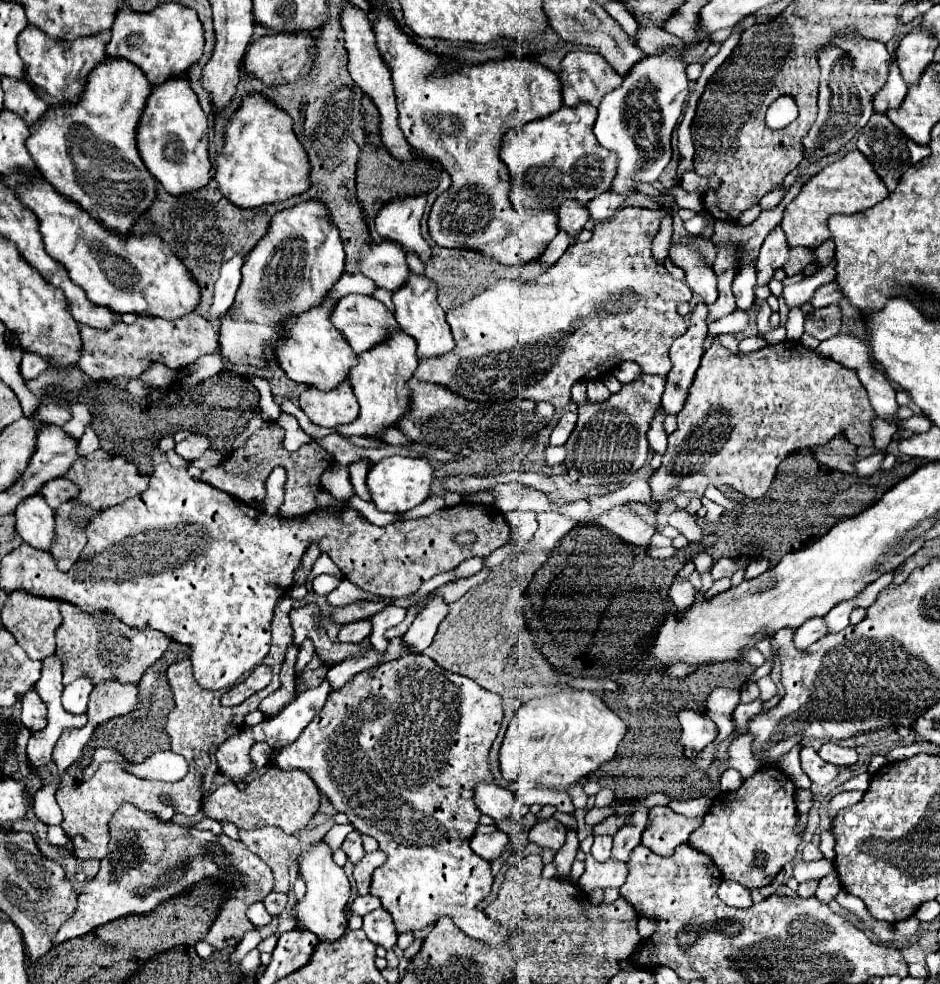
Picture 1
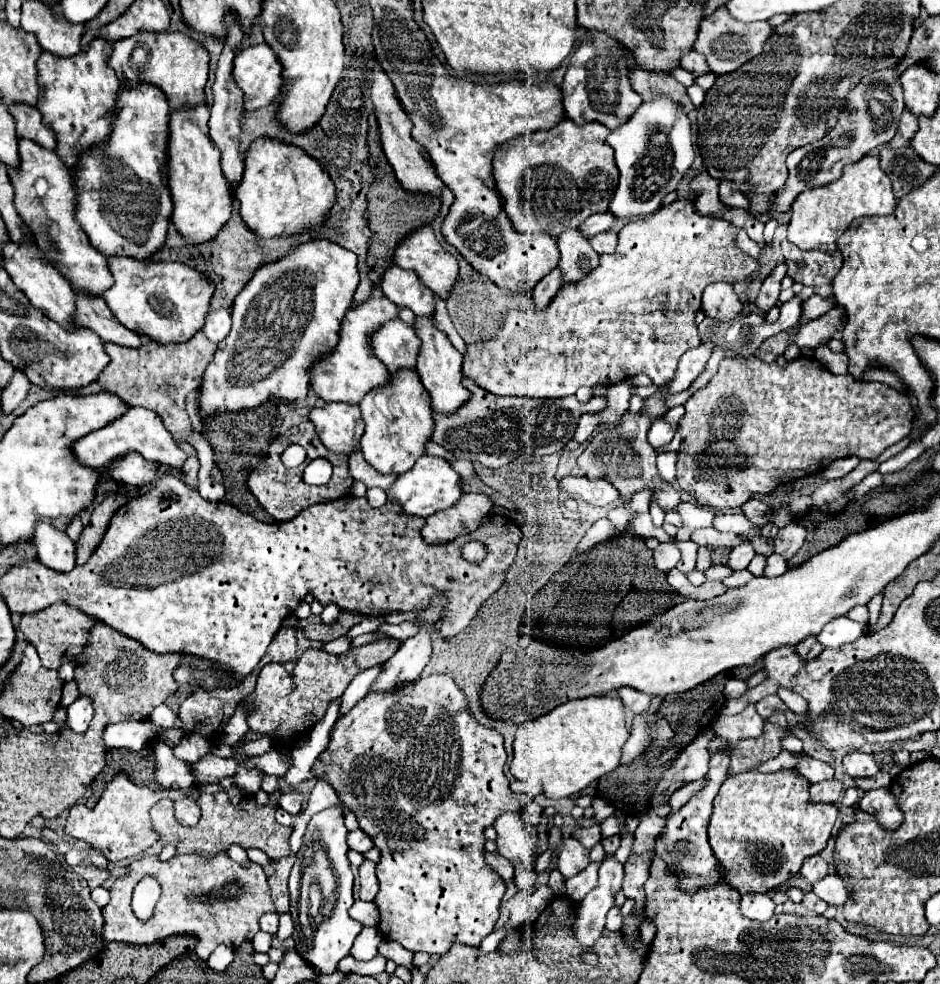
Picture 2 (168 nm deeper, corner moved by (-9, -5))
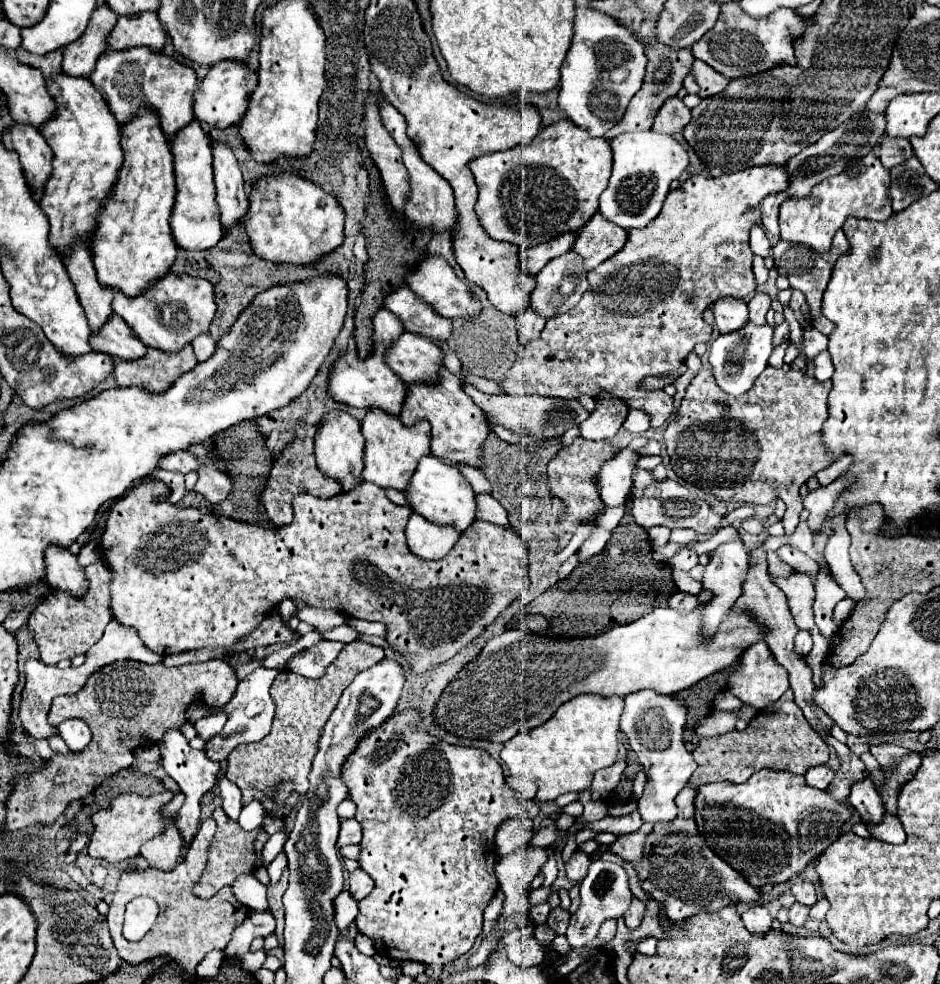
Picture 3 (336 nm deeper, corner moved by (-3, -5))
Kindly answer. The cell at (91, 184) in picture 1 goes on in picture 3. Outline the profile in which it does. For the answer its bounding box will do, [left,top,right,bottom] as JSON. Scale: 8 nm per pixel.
[93,109,177,297]

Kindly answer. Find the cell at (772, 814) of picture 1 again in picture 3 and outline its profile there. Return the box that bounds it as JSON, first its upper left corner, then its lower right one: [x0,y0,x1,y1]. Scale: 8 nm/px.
[695,771,851,887]

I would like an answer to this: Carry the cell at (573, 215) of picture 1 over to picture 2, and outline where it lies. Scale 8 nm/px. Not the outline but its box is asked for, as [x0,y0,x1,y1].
[559,229,599,283]

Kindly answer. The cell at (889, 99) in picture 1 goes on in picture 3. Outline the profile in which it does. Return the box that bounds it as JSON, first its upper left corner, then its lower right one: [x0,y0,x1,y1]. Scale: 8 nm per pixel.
[879,137,913,169]

